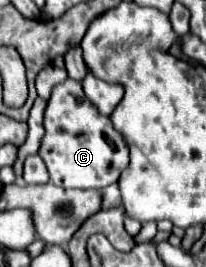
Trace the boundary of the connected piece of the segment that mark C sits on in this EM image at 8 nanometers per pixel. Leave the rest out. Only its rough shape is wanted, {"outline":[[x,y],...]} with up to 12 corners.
{"outline":[[70,77],[52,89],[38,155],[56,187],[104,189],[128,145]]}

